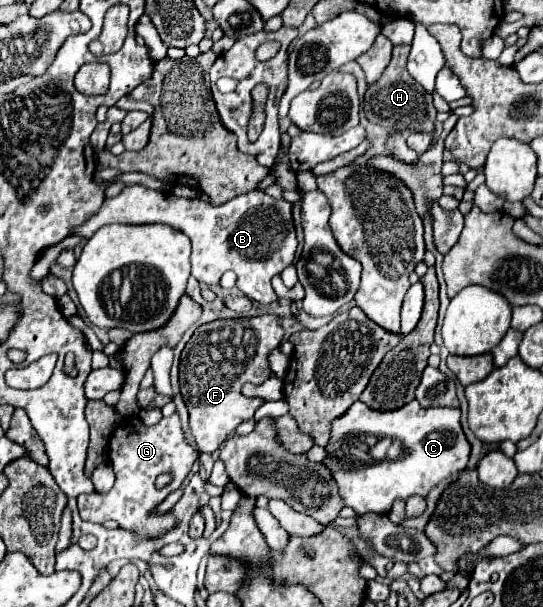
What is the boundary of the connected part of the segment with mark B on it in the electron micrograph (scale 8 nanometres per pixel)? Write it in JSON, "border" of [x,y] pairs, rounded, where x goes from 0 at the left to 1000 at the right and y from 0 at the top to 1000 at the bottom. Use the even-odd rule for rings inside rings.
{"border":[[[234,306],[212,326],[193,326],[186,346],[160,362],[138,386],[168,392],[193,369],[285,369],[304,366],[341,382],[355,399],[352,455],[370,468],[396,471],[407,455],[425,445],[436,451],[436,474],[473,494],[477,501],[499,501],[510,494],[499,474],[499,458],[532,438],[547,412],[547,386],[540,369],[540,336],[529,329],[506,329],[488,313],[462,313],[407,339],[389,339],[374,329],[326,326],[315,316],[289,316],[267,306]]]}

